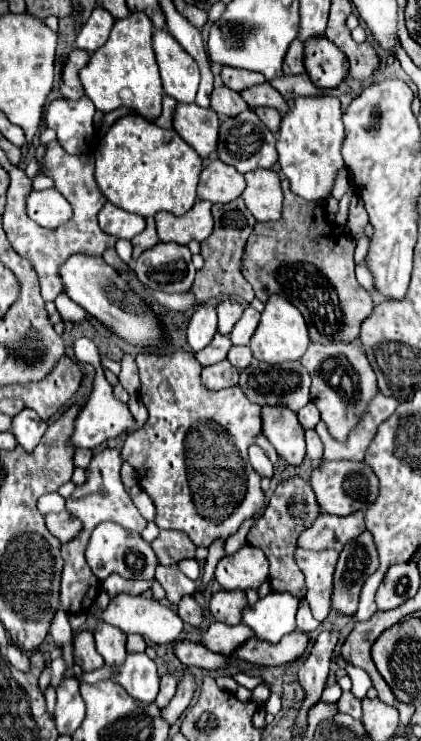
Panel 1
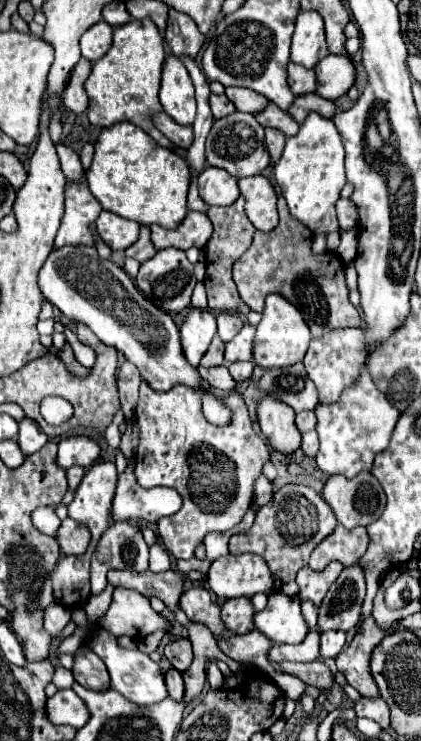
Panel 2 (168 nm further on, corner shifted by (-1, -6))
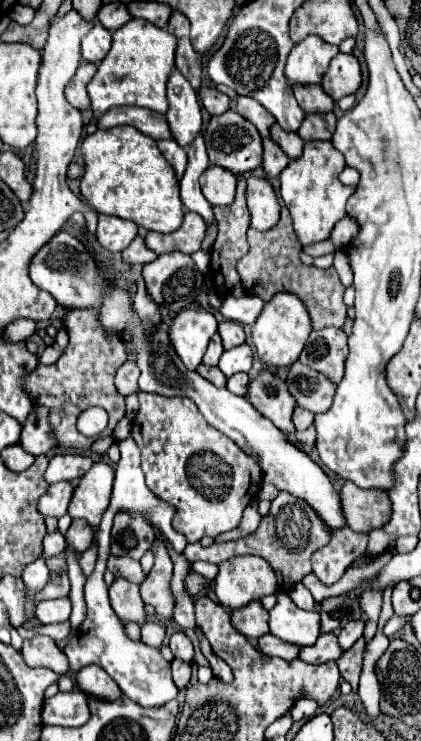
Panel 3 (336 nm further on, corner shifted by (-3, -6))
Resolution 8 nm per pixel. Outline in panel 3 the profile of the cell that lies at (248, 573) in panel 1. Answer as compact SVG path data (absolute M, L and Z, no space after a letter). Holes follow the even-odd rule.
M256 555L232 557L218 565L214 593L224 607L238 609L276 591L278 583L270 563Z

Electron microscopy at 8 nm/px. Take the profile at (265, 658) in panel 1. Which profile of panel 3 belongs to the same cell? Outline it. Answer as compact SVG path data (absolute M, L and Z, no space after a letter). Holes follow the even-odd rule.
M322 633L314 645L300 647L298 659L302 659L304 663L326 663L326 661L336 661L340 655L342 651L336 643L336 635Z

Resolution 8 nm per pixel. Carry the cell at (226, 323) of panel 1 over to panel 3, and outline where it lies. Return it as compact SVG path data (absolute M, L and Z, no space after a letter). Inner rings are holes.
M222 321L218 325L218 333L220 333L222 343L224 343L226 349L232 349L232 347L244 343L244 339L246 339L242 325L236 323L236 321Z

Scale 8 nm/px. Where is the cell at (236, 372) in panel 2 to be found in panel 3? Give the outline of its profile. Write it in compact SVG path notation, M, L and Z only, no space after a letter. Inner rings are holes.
M234 373L228 379L228 389L236 395L246 395L248 393L248 373Z

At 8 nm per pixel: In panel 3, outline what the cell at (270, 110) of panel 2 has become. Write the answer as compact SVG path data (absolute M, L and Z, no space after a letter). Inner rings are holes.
M274 123L274 125L270 127L270 137L284 149L284 153L286 153L288 157L296 157L296 155L300 155L304 141L302 141L302 137L300 137L298 133L284 131L278 123Z

